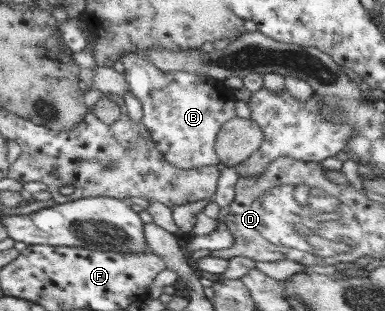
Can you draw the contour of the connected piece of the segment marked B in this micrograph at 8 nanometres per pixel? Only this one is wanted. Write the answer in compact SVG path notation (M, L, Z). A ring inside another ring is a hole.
M140 53L122 55L120 60L130 94L142 103L141 123L149 129L156 148L162 151L164 158L186 170L220 165L215 142L222 125L237 116L233 89L221 80L204 75L184 71L162 72Z

